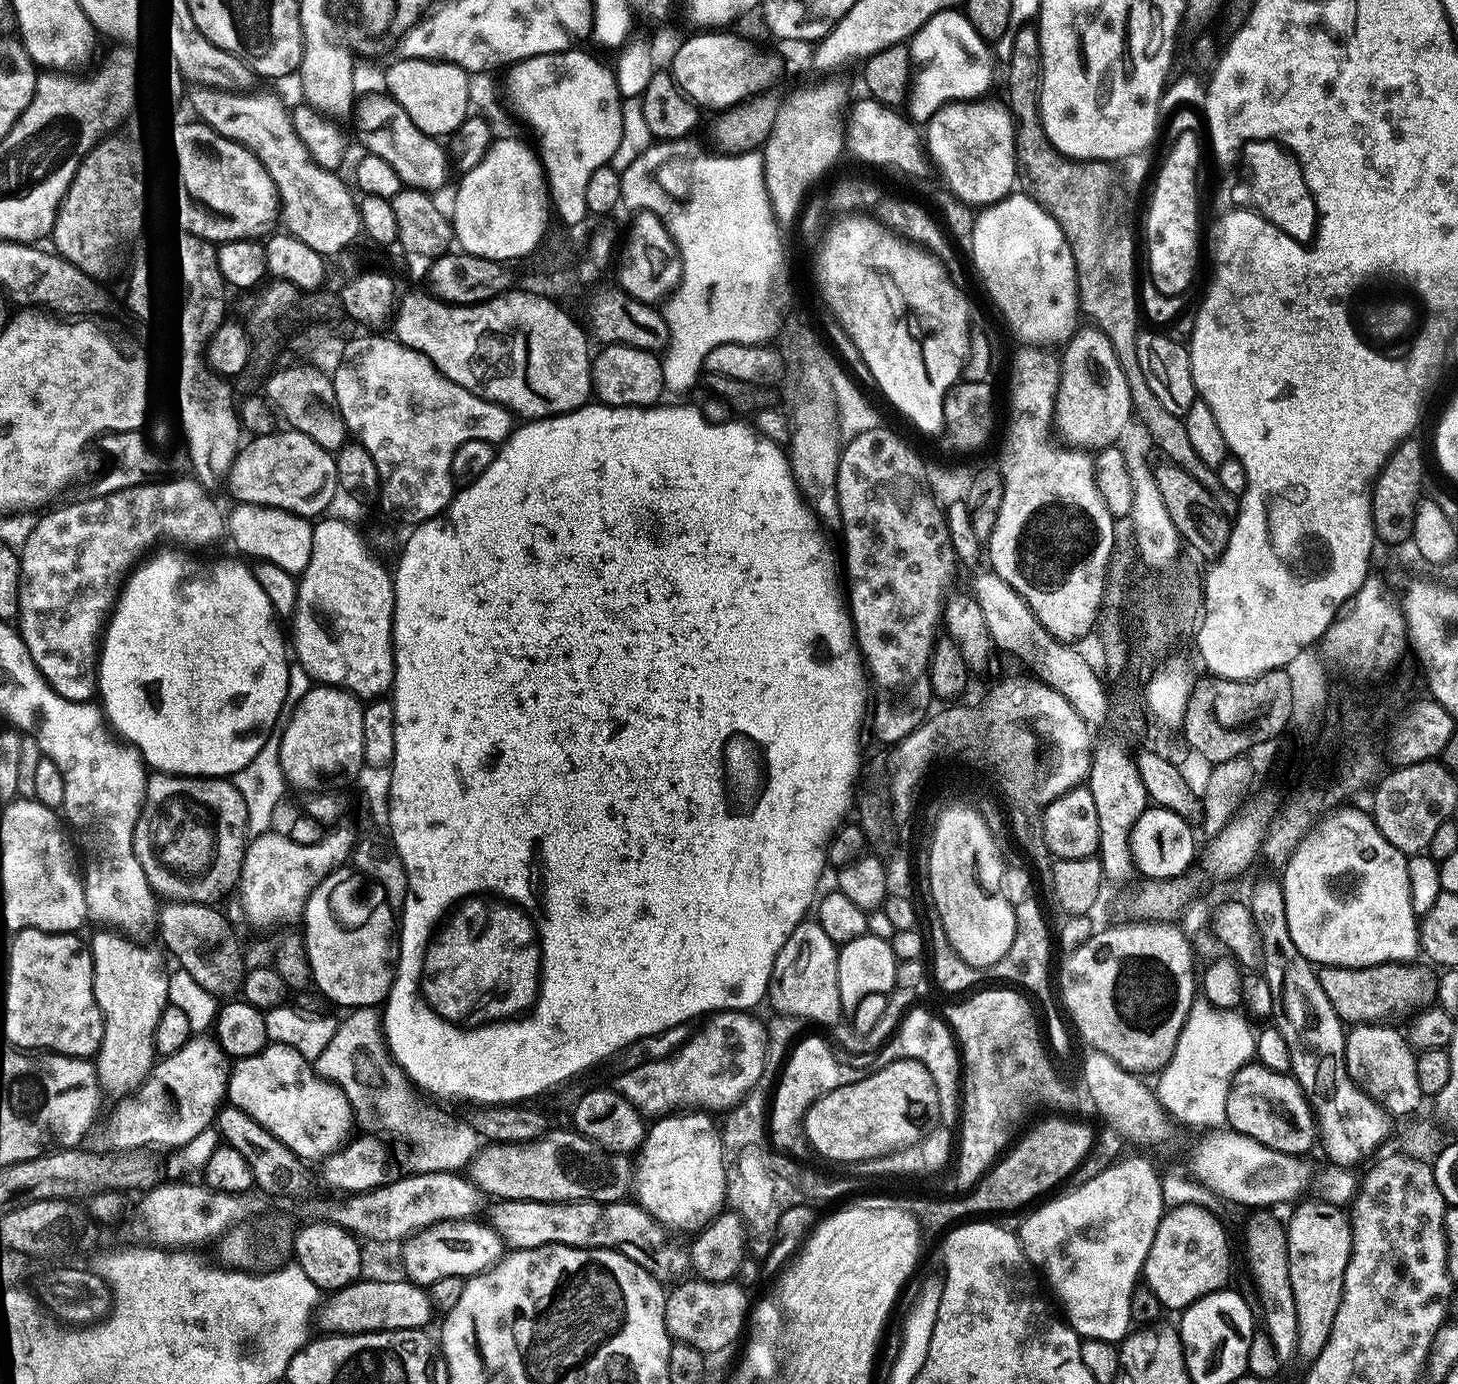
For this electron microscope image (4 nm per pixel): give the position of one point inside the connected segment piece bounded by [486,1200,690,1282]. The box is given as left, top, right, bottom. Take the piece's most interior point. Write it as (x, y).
(630, 1229)

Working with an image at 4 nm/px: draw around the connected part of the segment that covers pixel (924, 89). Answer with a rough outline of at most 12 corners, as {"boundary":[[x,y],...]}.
{"boundary":[[963,11],[911,36],[907,115],[979,100],[992,84],[989,41]]}

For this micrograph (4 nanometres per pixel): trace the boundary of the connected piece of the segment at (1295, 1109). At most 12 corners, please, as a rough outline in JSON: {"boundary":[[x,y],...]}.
{"boundary":[[1258,1062],[1233,1074],[1229,1129],[1270,1150],[1318,1140],[1295,1076]]}

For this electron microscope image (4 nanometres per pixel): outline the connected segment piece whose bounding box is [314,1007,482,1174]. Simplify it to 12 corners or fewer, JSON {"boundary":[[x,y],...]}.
{"boundary":[[375,1007],[314,1059],[365,1133],[408,1136],[415,1171],[460,1172],[482,1137],[443,1132]]}

